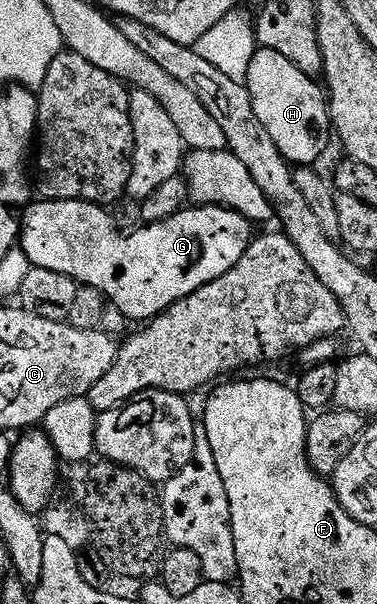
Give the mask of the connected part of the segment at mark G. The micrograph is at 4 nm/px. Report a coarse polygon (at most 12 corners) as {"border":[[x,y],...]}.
{"border":[[78,199],[20,215],[31,267],[149,320],[224,277],[252,224],[190,205],[129,234]]}

